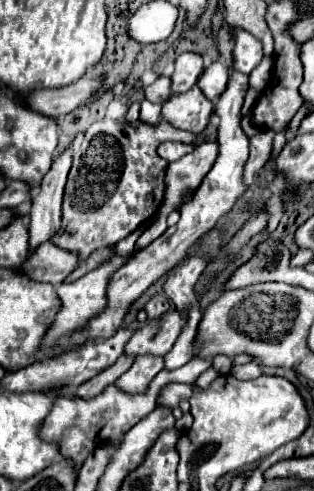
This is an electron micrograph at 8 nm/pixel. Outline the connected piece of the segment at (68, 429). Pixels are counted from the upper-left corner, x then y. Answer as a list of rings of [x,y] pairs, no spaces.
[[[192,358],[188,364],[184,364],[176,370],[162,370],[150,384],[150,390],[146,394],[138,394],[138,398],[130,398],[130,394],[120,394],[120,390],[116,386],[108,386],[100,396],[96,396],[92,400],[82,400],[78,396],[72,400],[56,400],[52,414],[48,414],[40,434],[44,440],[60,442],[60,454],[64,458],[72,458],[76,462],[76,470],[78,470],[80,464],[84,462],[86,454],[90,454],[90,450],[102,446],[108,438],[124,436],[126,430],[130,430],[130,426],[140,422],[150,410],[154,410],[156,398],[158,398],[162,386],[166,386],[170,382],[194,384],[196,378],[210,366],[212,366],[212,360]]]

